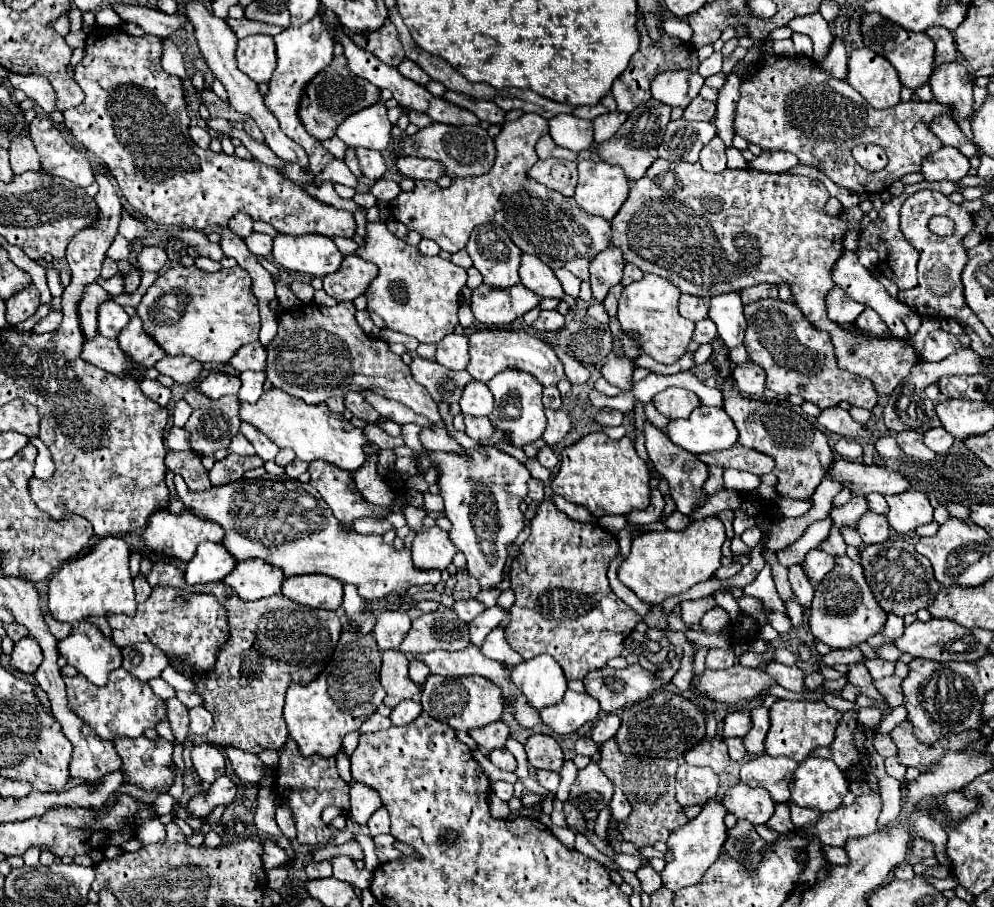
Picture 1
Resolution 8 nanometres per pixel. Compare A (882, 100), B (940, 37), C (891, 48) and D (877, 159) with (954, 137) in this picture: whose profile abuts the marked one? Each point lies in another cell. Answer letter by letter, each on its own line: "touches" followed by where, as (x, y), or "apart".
A: apart
B: apart
C: apart
D: apart

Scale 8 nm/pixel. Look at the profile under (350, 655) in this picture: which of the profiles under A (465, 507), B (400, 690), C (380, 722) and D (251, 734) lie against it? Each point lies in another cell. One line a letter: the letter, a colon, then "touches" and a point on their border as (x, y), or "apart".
A: apart
B: touches (379, 679)
C: touches (367, 719)
D: touches (305, 684)

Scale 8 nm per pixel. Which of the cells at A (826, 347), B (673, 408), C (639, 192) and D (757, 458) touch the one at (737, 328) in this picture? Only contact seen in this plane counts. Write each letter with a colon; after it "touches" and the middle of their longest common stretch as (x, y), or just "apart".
A: touches (746, 323)
B: apart
C: touches (723, 293)
D: apart

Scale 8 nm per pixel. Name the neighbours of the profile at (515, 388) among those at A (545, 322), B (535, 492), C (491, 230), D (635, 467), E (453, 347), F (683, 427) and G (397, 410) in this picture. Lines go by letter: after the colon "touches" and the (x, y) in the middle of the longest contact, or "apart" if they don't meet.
A: apart
B: apart
C: apart
D: apart
E: apart
F: apart
G: apart

